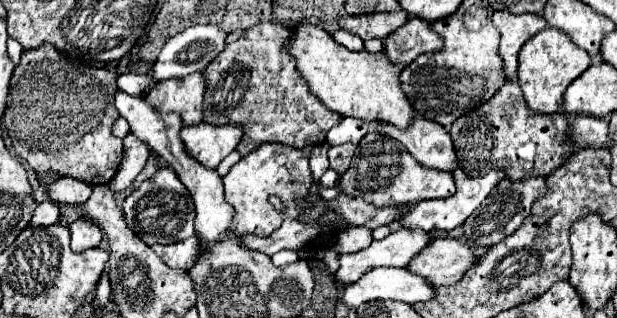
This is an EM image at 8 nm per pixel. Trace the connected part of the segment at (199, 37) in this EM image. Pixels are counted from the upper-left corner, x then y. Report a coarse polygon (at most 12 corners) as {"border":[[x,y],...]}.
{"border":[[205,24],[167,40],[151,66],[155,80],[205,68],[225,32]]}

